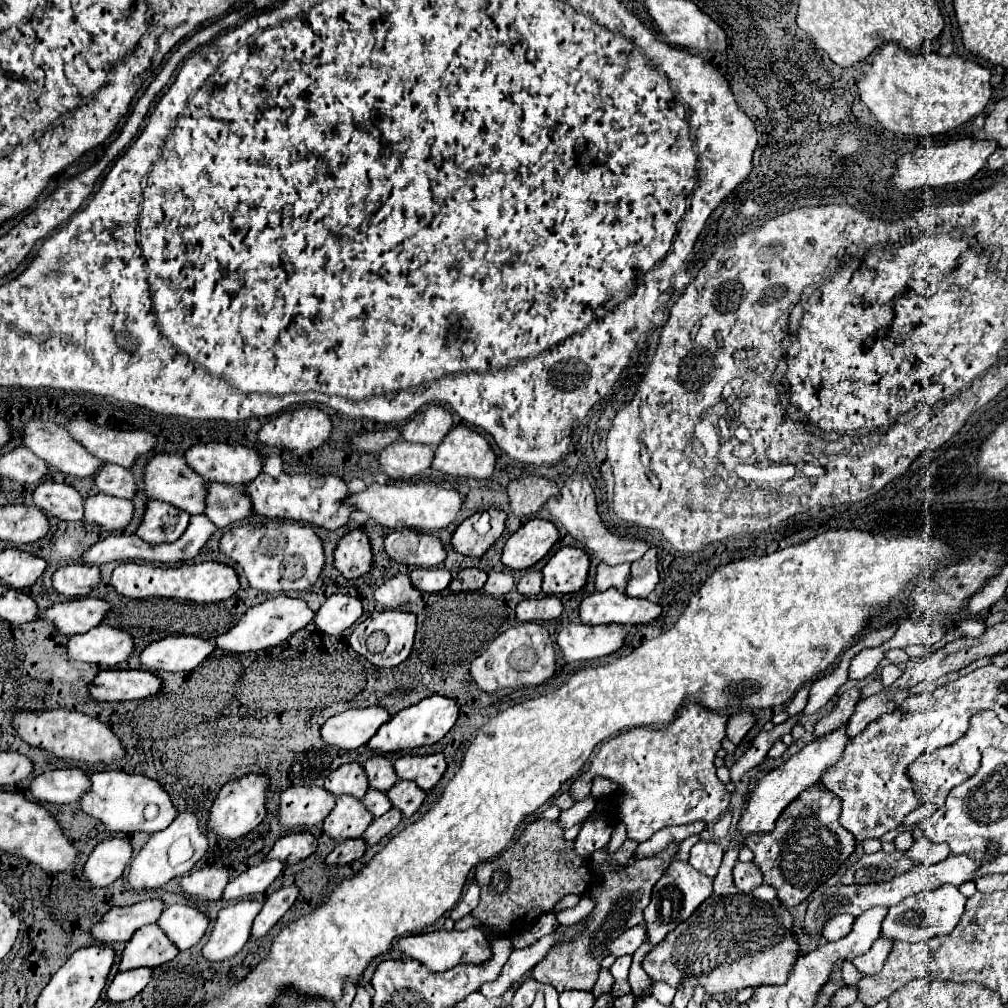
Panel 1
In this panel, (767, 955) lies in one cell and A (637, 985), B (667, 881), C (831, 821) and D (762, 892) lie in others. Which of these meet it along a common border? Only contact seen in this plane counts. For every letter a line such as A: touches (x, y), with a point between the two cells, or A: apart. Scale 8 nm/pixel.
A: touches (642, 965)
B: touches (685, 918)
C: touches (782, 903)
D: touches (761, 898)

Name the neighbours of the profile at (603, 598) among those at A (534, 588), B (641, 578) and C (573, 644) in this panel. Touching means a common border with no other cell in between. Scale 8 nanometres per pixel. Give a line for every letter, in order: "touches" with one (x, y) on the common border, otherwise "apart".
A: apart
B: touches (634, 596)
C: touches (602, 624)

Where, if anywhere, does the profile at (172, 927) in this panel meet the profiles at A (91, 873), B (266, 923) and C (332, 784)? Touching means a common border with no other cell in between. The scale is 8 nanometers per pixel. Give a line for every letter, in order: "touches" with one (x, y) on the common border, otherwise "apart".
A: apart
B: apart
C: apart

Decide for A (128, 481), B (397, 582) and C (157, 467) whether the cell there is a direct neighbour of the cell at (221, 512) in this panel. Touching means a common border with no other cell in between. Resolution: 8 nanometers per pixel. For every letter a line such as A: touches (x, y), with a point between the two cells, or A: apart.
A: apart
B: apart
C: touches (205, 497)

